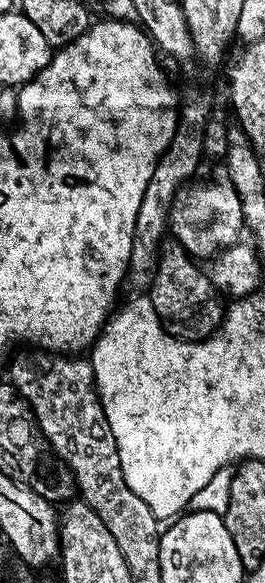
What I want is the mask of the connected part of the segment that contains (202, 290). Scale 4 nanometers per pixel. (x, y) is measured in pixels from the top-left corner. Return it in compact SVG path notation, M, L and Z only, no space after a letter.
M164 244L149 286L149 296L157 315L165 328L182 341L204 341L223 324L225 316L224 294L218 292L211 284L210 276L194 264L198 265L182 245Z

